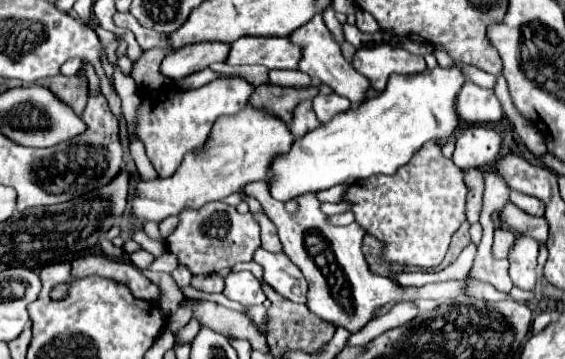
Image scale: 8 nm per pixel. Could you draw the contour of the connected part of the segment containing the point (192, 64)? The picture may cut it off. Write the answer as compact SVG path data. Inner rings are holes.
M223 42L187 44L187 48L177 48L163 60L161 72L167 78L179 80L187 74L209 68L213 62L225 62L229 50L231 44L223 44Z

